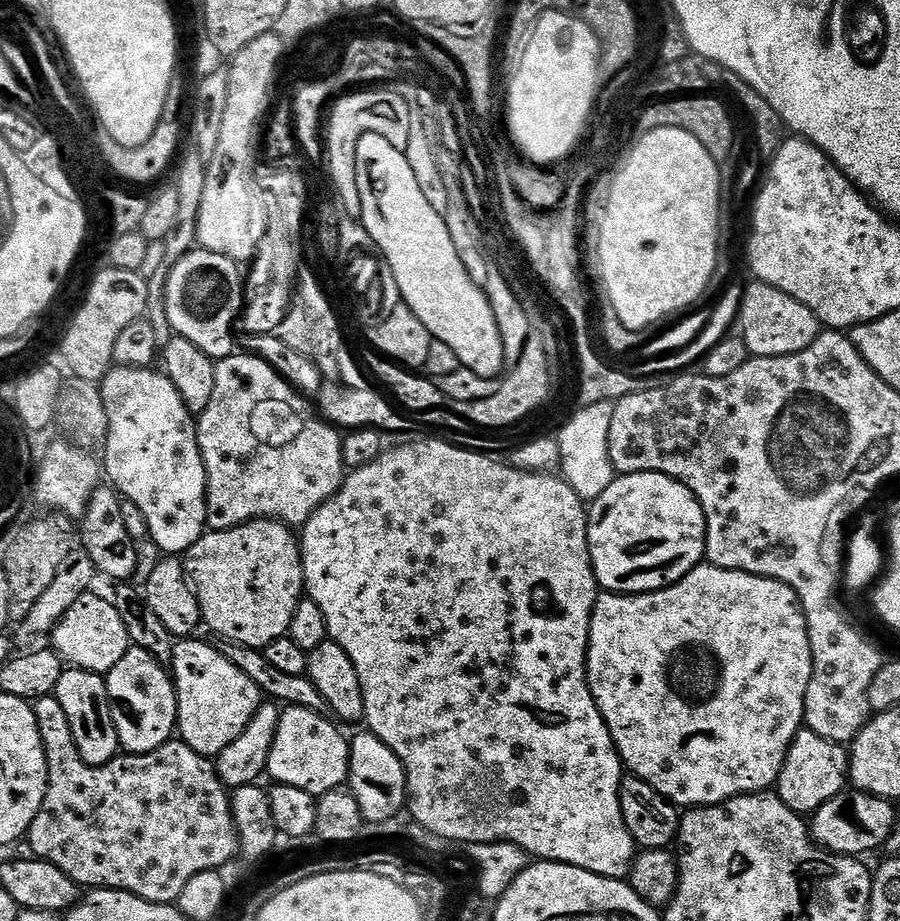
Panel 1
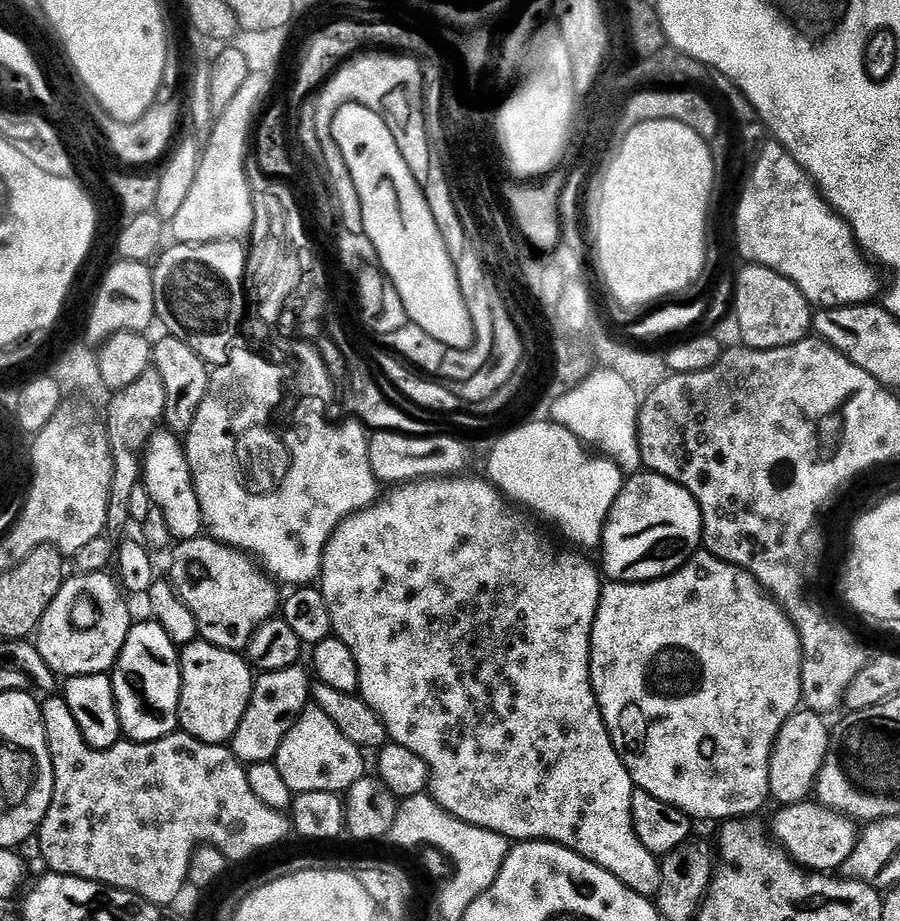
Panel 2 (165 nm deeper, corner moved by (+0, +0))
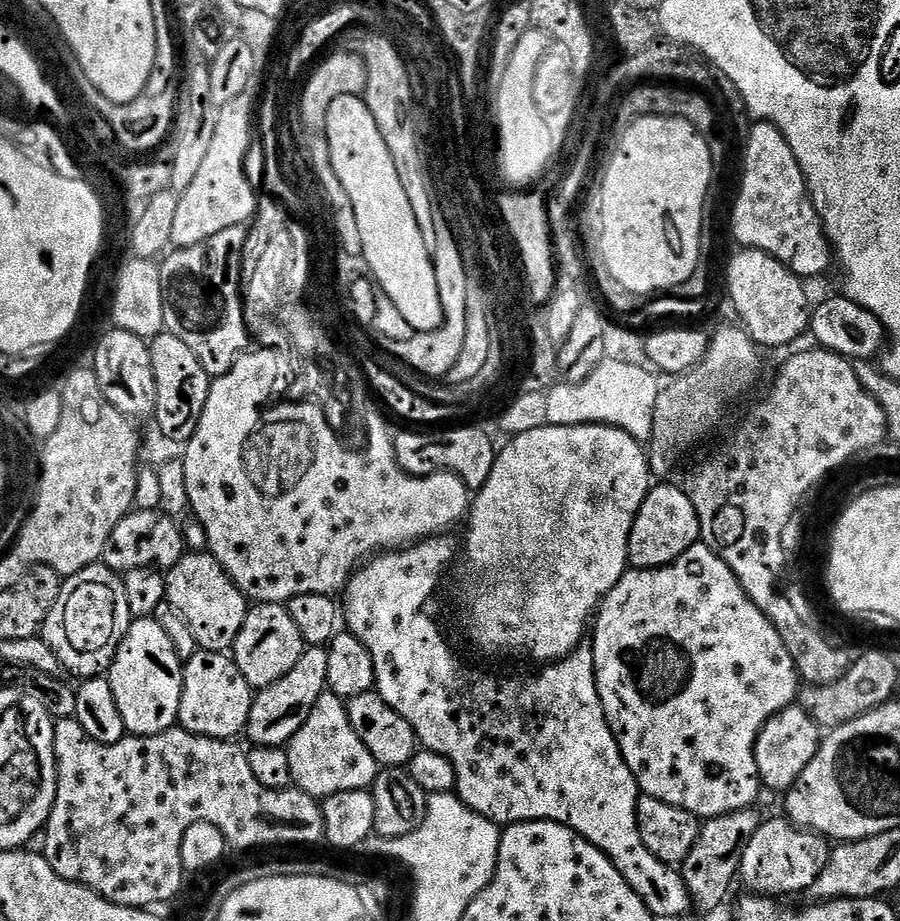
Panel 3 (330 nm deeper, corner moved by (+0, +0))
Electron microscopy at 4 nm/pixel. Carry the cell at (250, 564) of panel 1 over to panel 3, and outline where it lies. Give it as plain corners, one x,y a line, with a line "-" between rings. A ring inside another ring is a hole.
189,551
173,568
167,569
166,590
168,591
167,603
172,604
174,610
178,610
178,614
182,614
182,618
190,626
190,634
194,634
197,649
222,653
227,653
231,649
232,643
238,638
238,630
242,630
242,622
246,622
250,601
244,591
228,577
215,556
207,551

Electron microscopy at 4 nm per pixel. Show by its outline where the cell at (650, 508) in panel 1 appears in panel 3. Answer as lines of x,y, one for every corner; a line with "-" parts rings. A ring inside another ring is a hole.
672,482
657,483
660,484
657,488
656,485
649,487
648,497
642,502
642,506
634,518
628,543
628,562
633,569
661,568
667,564
673,564
686,550
690,550
692,544
700,540
698,514
690,502
687,491
683,487
675,488
674,485
668,483

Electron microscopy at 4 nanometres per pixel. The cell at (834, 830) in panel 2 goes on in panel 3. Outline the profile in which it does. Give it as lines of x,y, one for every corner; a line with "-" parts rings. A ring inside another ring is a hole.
783,815
780,816
760,823
742,854
739,879
742,884
744,880
749,893
773,898
792,896
795,892
807,893
822,870
826,870
826,862
832,853
829,841
819,832
800,828

